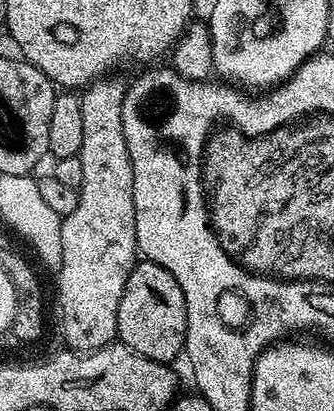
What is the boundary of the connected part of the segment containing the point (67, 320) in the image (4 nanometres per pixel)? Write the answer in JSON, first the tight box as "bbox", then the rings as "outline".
{"bbox":[56,74,139,352],"outline":[[[109,74],[98,78],[80,93],[83,106],[83,146],[81,147],[81,161],[83,162],[83,182],[77,193],[77,205],[71,214],[67,214],[61,221],[61,241],[63,242],[63,258],[60,268],[56,269],[57,276],[57,308],[61,311],[61,332],[70,349],[79,352],[94,352],[117,340],[117,319],[119,318],[119,298],[123,298],[123,286],[127,286],[127,278],[131,274],[133,265],[139,259],[137,251],[137,235],[135,234],[135,198],[133,197],[133,163],[131,154],[127,154],[127,138],[123,138],[123,98],[125,97],[126,81],[121,81],[117,74]]]}

